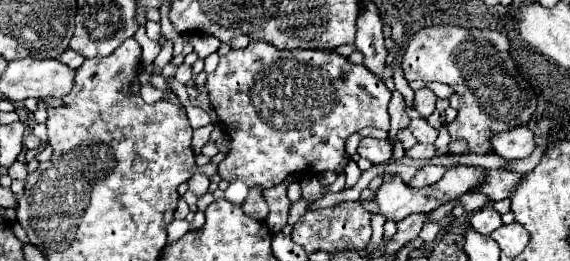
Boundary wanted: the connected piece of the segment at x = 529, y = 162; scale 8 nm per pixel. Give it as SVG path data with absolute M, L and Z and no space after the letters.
M538 146L538 148L536 148L528 158L524 158L524 160L508 160L504 168L512 170L512 172L528 172L528 170L532 170L532 168L540 162L544 148L546 148L546 146Z

